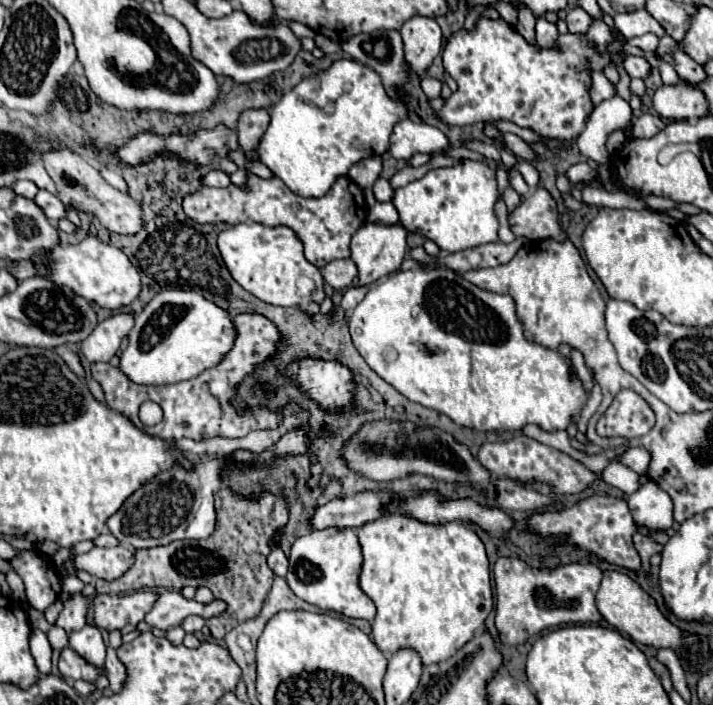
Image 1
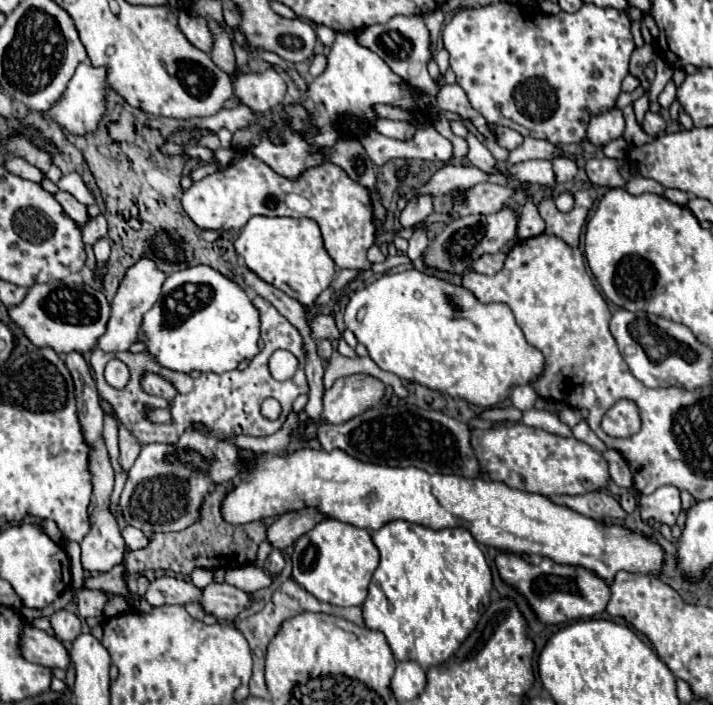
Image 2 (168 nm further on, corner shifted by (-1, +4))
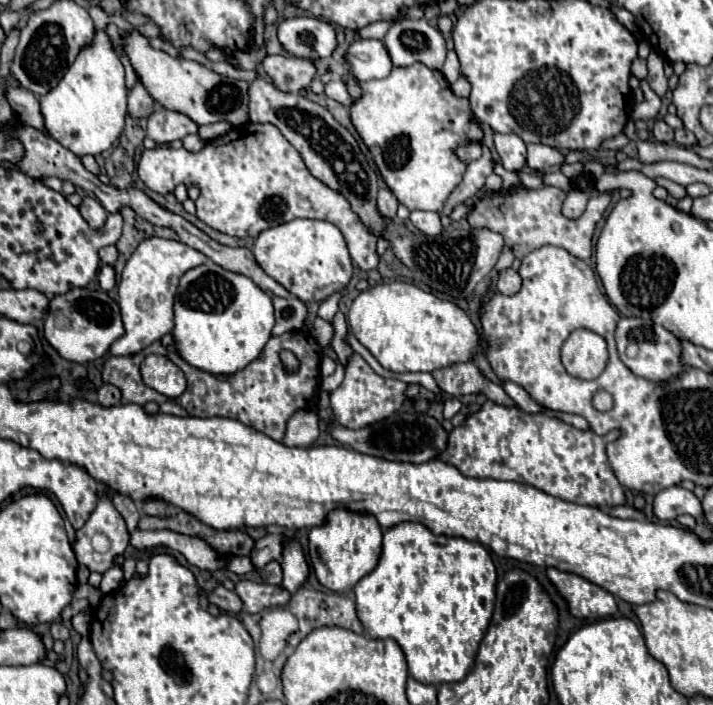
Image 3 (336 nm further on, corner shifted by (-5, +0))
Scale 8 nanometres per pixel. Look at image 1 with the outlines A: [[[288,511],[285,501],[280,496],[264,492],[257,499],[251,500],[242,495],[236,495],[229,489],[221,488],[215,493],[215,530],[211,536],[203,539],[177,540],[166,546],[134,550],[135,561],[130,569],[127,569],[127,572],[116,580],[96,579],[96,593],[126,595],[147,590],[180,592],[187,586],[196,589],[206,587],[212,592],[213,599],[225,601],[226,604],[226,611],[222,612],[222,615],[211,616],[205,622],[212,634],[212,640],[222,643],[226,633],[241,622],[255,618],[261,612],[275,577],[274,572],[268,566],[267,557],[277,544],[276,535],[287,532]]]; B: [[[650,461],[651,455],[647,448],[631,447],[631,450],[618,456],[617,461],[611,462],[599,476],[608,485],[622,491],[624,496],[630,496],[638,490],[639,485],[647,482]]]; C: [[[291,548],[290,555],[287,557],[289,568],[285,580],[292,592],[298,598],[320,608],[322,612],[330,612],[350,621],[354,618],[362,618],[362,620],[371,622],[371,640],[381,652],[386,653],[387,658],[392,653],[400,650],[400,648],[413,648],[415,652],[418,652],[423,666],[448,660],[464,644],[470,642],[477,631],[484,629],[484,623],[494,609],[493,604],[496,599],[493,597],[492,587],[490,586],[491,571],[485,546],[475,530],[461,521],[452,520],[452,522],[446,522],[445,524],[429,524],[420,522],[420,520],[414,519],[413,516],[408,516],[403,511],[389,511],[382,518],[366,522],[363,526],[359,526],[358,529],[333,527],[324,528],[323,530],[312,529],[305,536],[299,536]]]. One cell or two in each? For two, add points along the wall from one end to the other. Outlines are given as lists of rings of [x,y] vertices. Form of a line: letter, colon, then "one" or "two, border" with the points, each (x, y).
A: one
B: two, border (616, 461), (620, 461), (633, 469), (638, 474), (639, 484)
C: two, border (357, 529), (355, 534), (362, 557), (358, 584), (376, 609), (372, 623)

